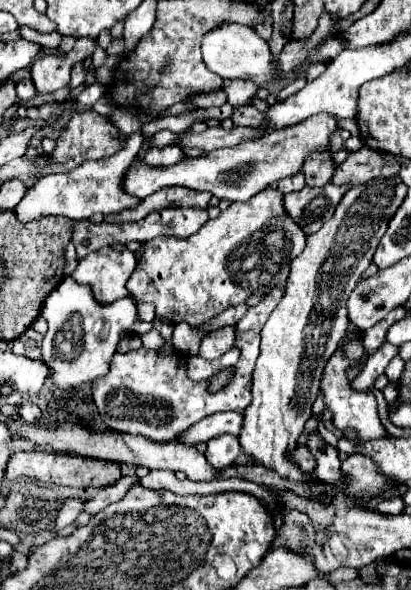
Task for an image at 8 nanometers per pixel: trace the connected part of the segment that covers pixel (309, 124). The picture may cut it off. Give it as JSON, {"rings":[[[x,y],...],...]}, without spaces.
{"rings":[[[311,115],[303,123],[297,123],[289,129],[279,129],[265,133],[259,141],[245,141],[231,149],[217,149],[211,153],[203,153],[203,157],[187,159],[175,167],[167,169],[155,169],[147,167],[145,163],[133,163],[127,177],[125,177],[125,189],[129,195],[135,195],[139,199],[153,195],[161,187],[189,187],[197,191],[209,191],[219,199],[229,201],[247,201],[259,191],[263,191],[267,185],[275,185],[279,179],[291,177],[297,171],[301,171],[305,159],[313,153],[329,151],[331,137],[337,131],[337,117],[333,115]]]}

